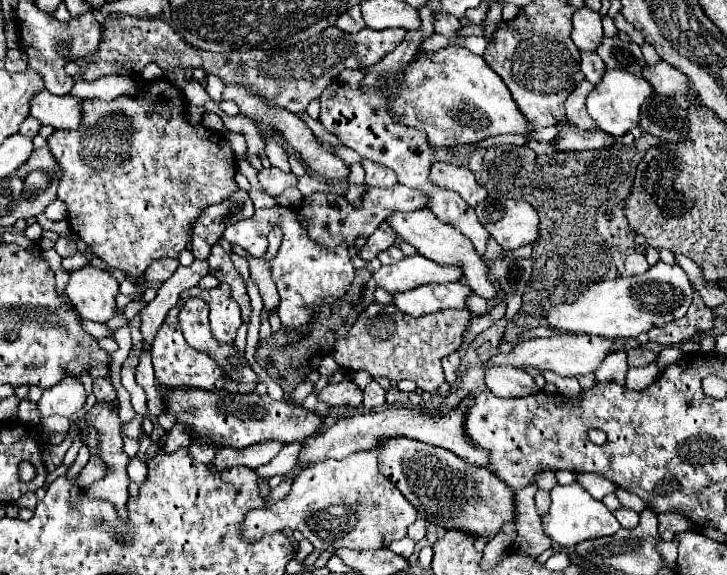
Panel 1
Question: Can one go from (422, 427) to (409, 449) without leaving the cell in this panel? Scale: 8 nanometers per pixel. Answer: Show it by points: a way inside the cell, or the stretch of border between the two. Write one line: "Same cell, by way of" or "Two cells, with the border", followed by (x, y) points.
Two cells, with the border (377, 447), (383, 441), (390, 440), (390, 438), (409, 438), (450, 450), (450, 452), (457, 454), (470, 464), (489, 467)

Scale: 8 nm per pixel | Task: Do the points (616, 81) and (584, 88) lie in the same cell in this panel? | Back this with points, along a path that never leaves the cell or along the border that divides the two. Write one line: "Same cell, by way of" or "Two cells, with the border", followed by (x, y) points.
Two cells, with the border (594, 86), (589, 98), (586, 98), (586, 106), (588, 114), (596, 120), (598, 129)

